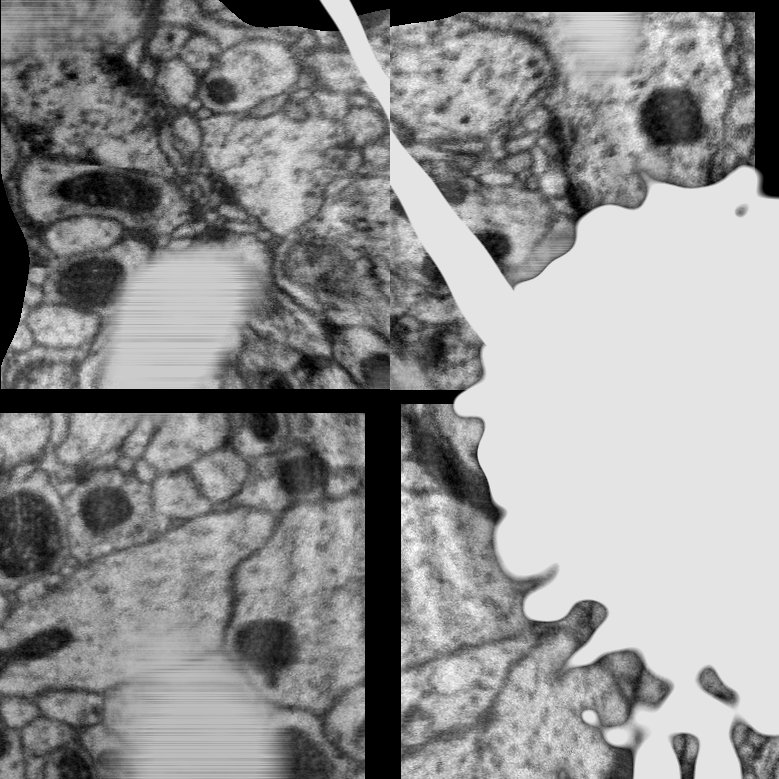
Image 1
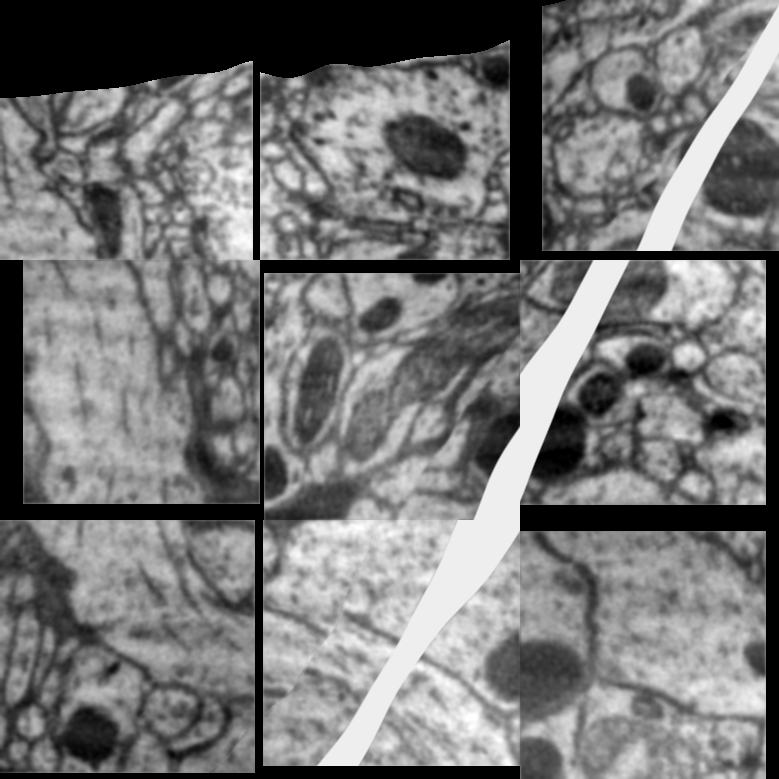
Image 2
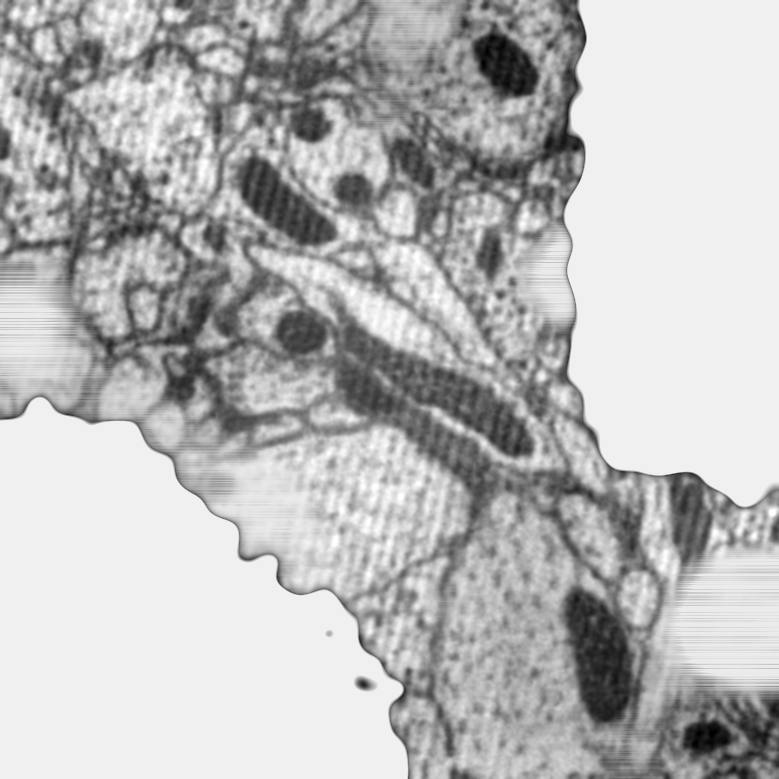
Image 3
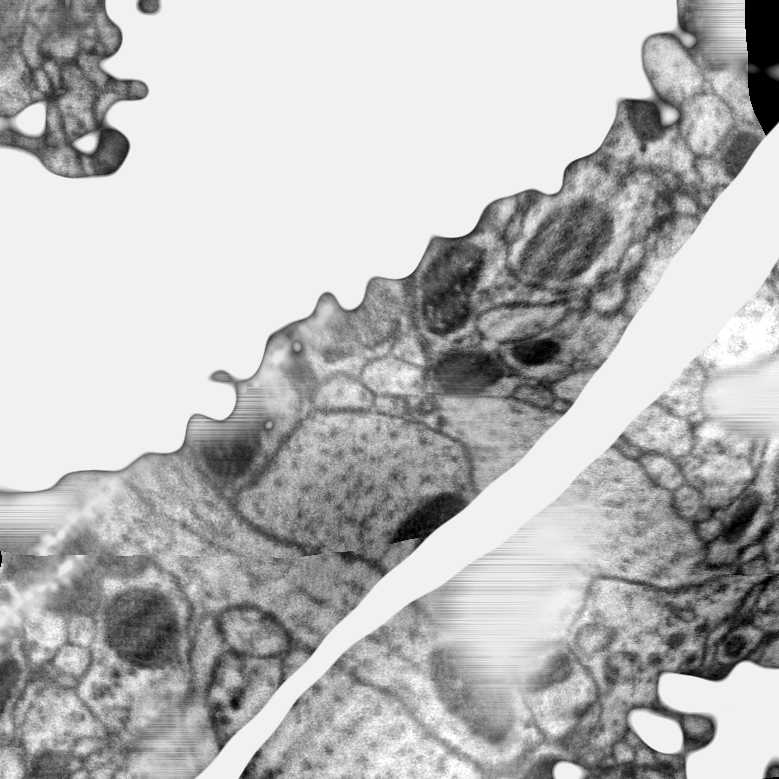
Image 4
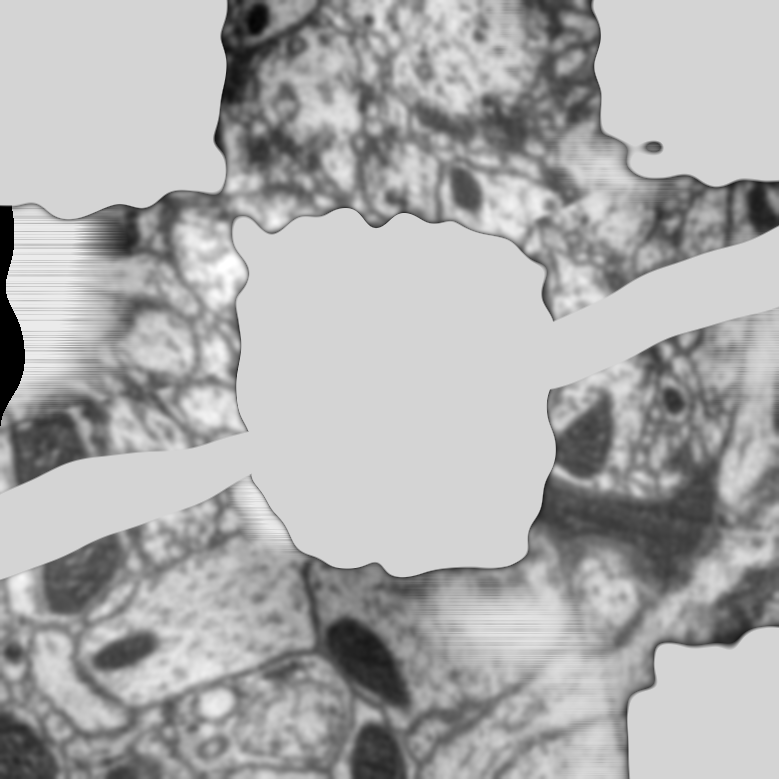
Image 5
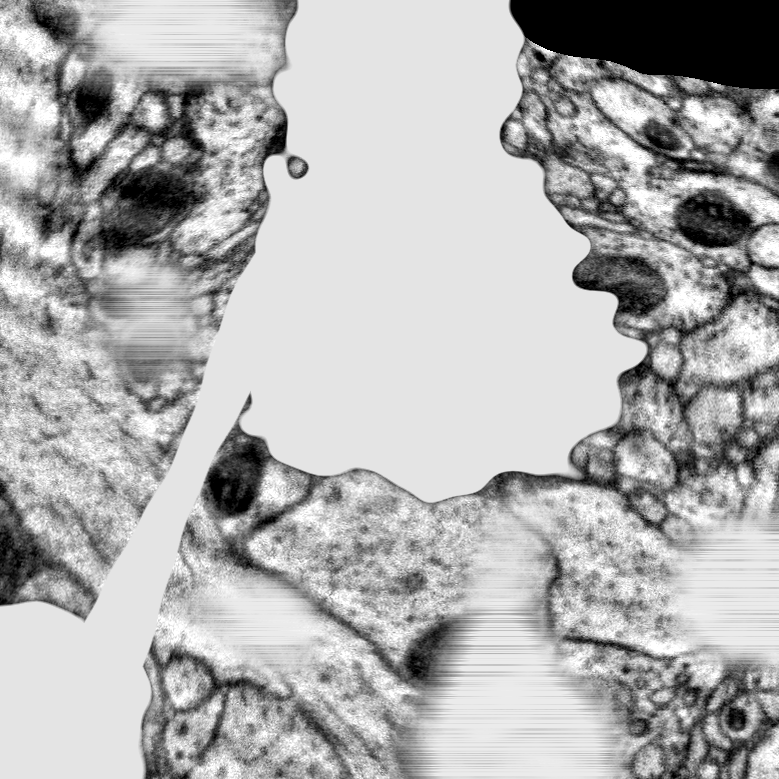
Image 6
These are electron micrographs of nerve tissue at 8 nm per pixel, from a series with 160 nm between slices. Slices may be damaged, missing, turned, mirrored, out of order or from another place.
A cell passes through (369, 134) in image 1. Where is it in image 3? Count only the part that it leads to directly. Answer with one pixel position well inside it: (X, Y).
(223, 61)

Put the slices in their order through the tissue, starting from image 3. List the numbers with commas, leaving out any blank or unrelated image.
3, 1, 5, 2, 6, 4

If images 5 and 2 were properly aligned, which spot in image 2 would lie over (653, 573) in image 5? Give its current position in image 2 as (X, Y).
(185, 551)

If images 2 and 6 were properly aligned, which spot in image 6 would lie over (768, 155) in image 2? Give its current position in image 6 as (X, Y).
(749, 208)

